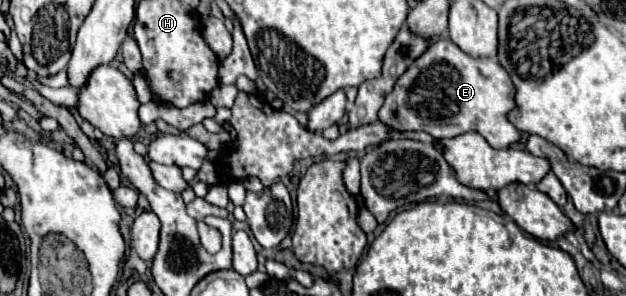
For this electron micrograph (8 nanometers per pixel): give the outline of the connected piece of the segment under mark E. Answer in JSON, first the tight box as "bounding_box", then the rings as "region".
{"bounding_box":[379,39,521,149],"region":[[[437,39],[431,47],[397,79],[393,93],[389,93],[379,109],[379,121],[395,131],[425,131],[433,137],[457,137],[467,131],[481,133],[487,143],[495,149],[505,149],[521,141],[521,131],[507,119],[509,111],[515,107],[515,85],[507,71],[497,59],[473,59],[463,53],[451,39]]]}

